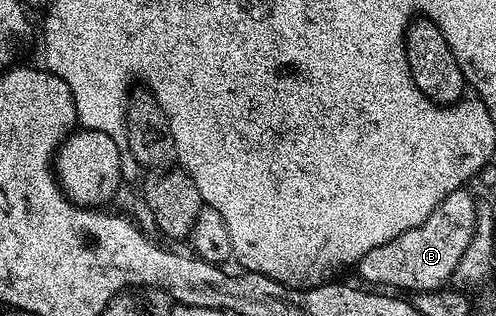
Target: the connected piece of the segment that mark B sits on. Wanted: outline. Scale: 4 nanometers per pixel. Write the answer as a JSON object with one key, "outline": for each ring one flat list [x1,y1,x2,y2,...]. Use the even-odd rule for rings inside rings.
{"outline":[[470,187,453,188,442,203,436,205,433,214,413,230,390,240,385,246,372,252,358,265,357,271,364,285,378,286,383,290,404,288,407,294,438,292,446,280,455,275,461,256,474,240,477,226,477,196,470,192],[380,284,380,285,379,285]]}

